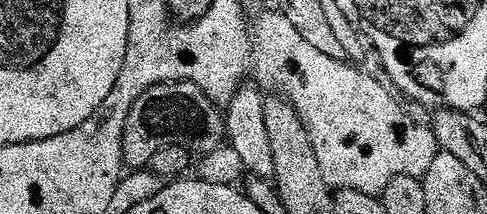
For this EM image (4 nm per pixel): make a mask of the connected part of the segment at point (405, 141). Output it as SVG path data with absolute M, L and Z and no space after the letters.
M266 17L258 29L250 29L250 41L246 41L246 48L250 51L251 76L266 79L269 83L282 81L280 93L290 93L290 97L294 97L294 105L302 109L302 117L306 117L306 125L310 125L310 133L314 133L314 145L318 145L322 169L326 169L326 177L330 177L334 185L350 185L350 191L378 197L397 177L425 178L438 158L440 146L433 128L417 125L398 106L399 98L389 88L386 90L361 68L350 73L347 65L337 56L322 57L322 53L314 53L314 49L310 49L310 45L306 45L294 29L290 29L287 21Z

